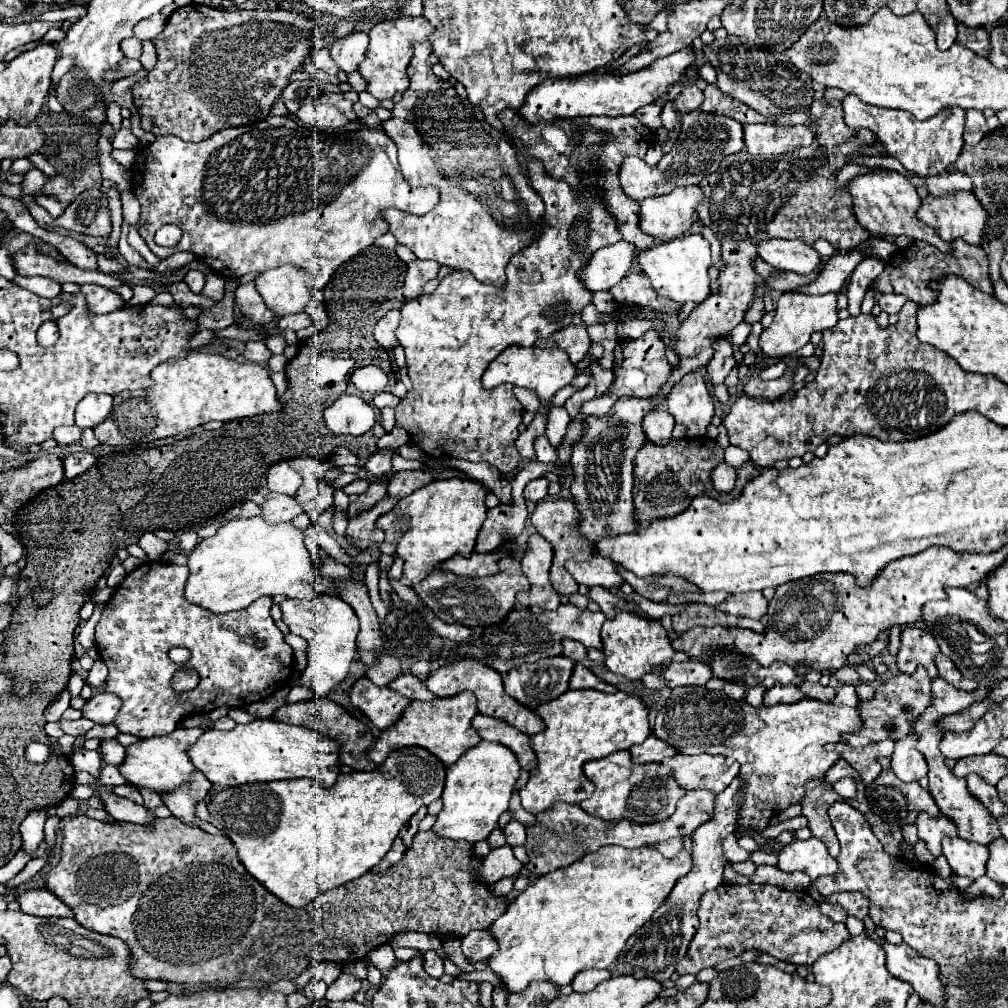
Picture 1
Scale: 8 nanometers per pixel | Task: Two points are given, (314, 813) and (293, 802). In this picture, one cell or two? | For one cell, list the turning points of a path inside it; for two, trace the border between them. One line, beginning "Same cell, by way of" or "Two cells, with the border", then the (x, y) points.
Same cell, by way of (308, 817)

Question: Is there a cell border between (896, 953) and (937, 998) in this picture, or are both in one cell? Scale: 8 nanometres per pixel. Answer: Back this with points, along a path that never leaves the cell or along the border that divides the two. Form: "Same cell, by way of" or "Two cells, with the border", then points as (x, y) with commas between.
Same cell, by way of (926, 983)

